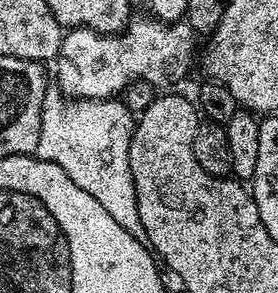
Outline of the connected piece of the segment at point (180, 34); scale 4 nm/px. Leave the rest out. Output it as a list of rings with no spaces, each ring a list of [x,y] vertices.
[[[139,16],[134,20],[127,23],[121,34],[98,34],[92,30],[80,30],[78,28],[71,28],[66,31],[63,35],[63,43],[59,49],[57,57],[54,59],[53,65],[55,65],[55,74],[53,70],[53,78],[57,83],[58,89],[62,91],[66,97],[74,100],[76,98],[115,98],[116,96],[122,95],[123,90],[131,82],[148,82],[150,86],[156,88],[171,88],[174,82],[179,82],[187,73],[191,70],[191,61],[195,58],[195,42],[197,42],[197,36],[191,30],[191,27],[187,25],[186,21],[180,20],[178,22],[156,22],[154,18],[150,16]]]

